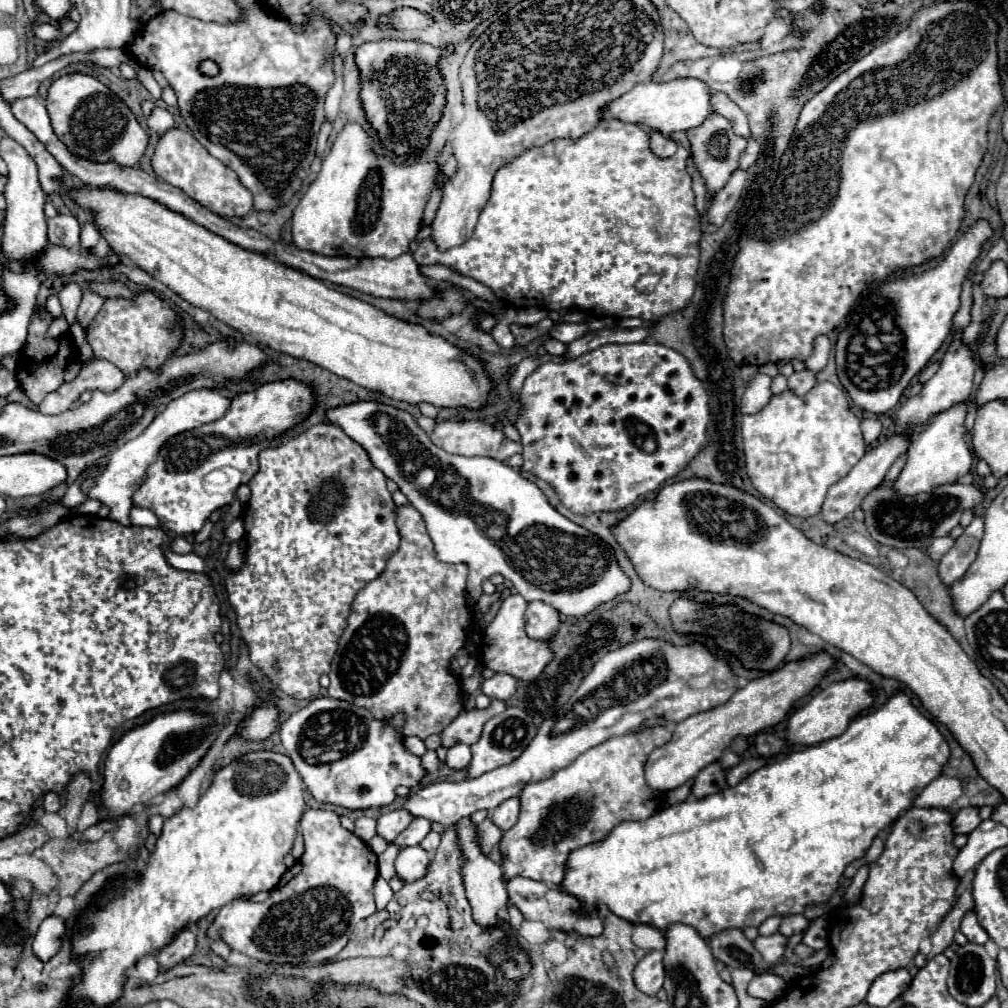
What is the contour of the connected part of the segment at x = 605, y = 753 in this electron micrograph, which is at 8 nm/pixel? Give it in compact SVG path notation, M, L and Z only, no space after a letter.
M663 725L643 727L629 735L611 737L605 743L585 751L571 765L559 769L555 775L551 775L545 781L527 783L519 793L519 801L521 801L519 821L515 823L513 829L505 831L501 839L501 857L503 857L501 865L505 867L503 879L521 875L535 881L543 881L547 885L559 885L563 881L563 863L569 851L607 837L607 833L621 821L629 821L629 819L639 821L657 813L661 809L663 797L659 797L661 791L651 791L651 787L647 787L645 763L647 763L647 755L655 747L663 747L669 741L671 741L671 731L667 727Z

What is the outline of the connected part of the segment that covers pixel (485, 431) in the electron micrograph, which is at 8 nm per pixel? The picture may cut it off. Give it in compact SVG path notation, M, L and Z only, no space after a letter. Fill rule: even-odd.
M477 419L437 423L431 441L449 453L481 455L497 461L505 461L523 451L521 443L513 443L503 435L503 431L495 431Z

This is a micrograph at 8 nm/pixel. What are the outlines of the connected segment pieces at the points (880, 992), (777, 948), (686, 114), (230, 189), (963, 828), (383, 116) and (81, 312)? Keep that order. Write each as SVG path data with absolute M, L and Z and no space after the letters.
M895 969L879 975L875 983L871 985L865 1001L875 1007L887 1007L891 1001L895 1001L909 985L911 985L911 973L909 969Z
M779 933L769 935L769 937L761 937L761 935L759 935L759 937L753 941L753 945L755 945L755 949L763 955L763 959L765 959L767 963L777 963L777 961L781 961L781 957L783 957L783 953L785 953L787 937L785 937L785 935L779 935Z
M675 79L669 83L645 81L635 85L629 93L613 99L603 107L603 115L611 119L619 119L623 123L639 123L647 125L649 129L659 129L663 135L671 135L673 131L687 131L705 121L711 115L709 105L709 89L703 81L697 79Z
M181 129L165 131L157 141L155 153L151 157L151 165L157 177L171 183L173 187L179 187L199 205L207 207L209 211L213 211L223 219L245 217L253 209L253 195L239 181L237 173L227 165L223 165L219 159L211 157L207 149L189 131L181 131Z
M967 807L967 809L961 809L961 811L957 811L955 815L953 815L953 819L951 819L951 829L953 829L953 833L955 835L959 835L959 833L971 833L979 823L981 823L981 819L979 819L979 815L977 815L977 807Z
M367 79L367 87L363 87L363 81L361 81L359 99L361 99L361 107L363 107L363 115L367 123L379 135L379 127L387 123L387 107L383 107L383 99L379 99L379 87L375 87L371 79Z
M85 291L85 293L83 293L81 305L79 305L79 309L77 309L77 319L81 321L83 327L87 327L87 325L93 321L93 317L95 317L97 311L101 309L103 301L105 301L105 299L103 299L99 293L95 293L95 291Z

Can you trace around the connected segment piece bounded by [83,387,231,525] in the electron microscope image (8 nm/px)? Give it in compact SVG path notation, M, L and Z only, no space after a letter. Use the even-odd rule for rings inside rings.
M203 387L199 391L189 391L185 395L181 395L179 399L173 399L165 411L161 411L153 423L135 439L127 441L123 447L111 451L111 455L103 457L101 461L97 461L99 465L105 465L105 469L99 473L97 479L87 479L83 483L83 491L91 497L91 499L99 499L103 505L107 505L111 509L111 519L119 521L123 525L129 525L129 509L133 505L133 493L143 485L143 479L147 479L147 467L151 463L155 463L155 459L159 457L159 451L163 447L163 443L167 439L171 439L173 435L179 435L183 431L189 429L197 429L205 423L217 421L221 419L231 407L231 399L215 387Z

